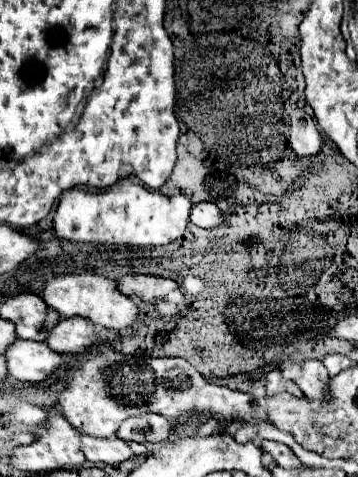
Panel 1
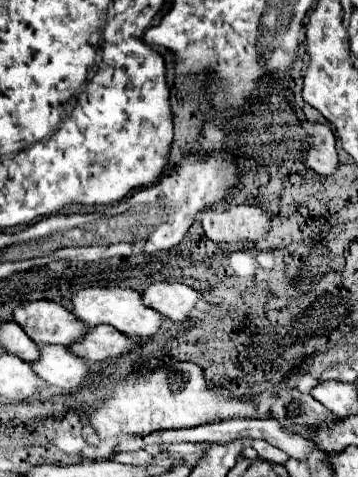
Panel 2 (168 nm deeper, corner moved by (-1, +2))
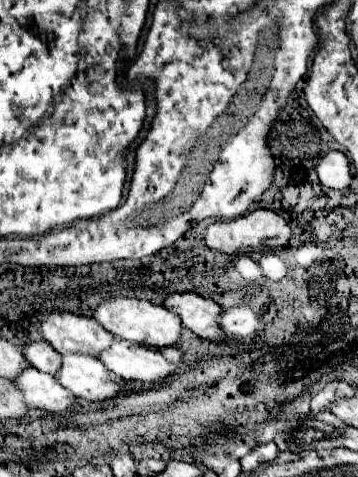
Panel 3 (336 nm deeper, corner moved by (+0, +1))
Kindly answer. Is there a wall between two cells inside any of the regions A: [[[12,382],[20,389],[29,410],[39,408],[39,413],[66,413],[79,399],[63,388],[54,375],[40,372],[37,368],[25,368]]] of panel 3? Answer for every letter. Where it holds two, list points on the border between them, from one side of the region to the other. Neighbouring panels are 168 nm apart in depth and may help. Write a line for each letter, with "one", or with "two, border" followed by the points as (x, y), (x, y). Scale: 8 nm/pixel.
A: one

